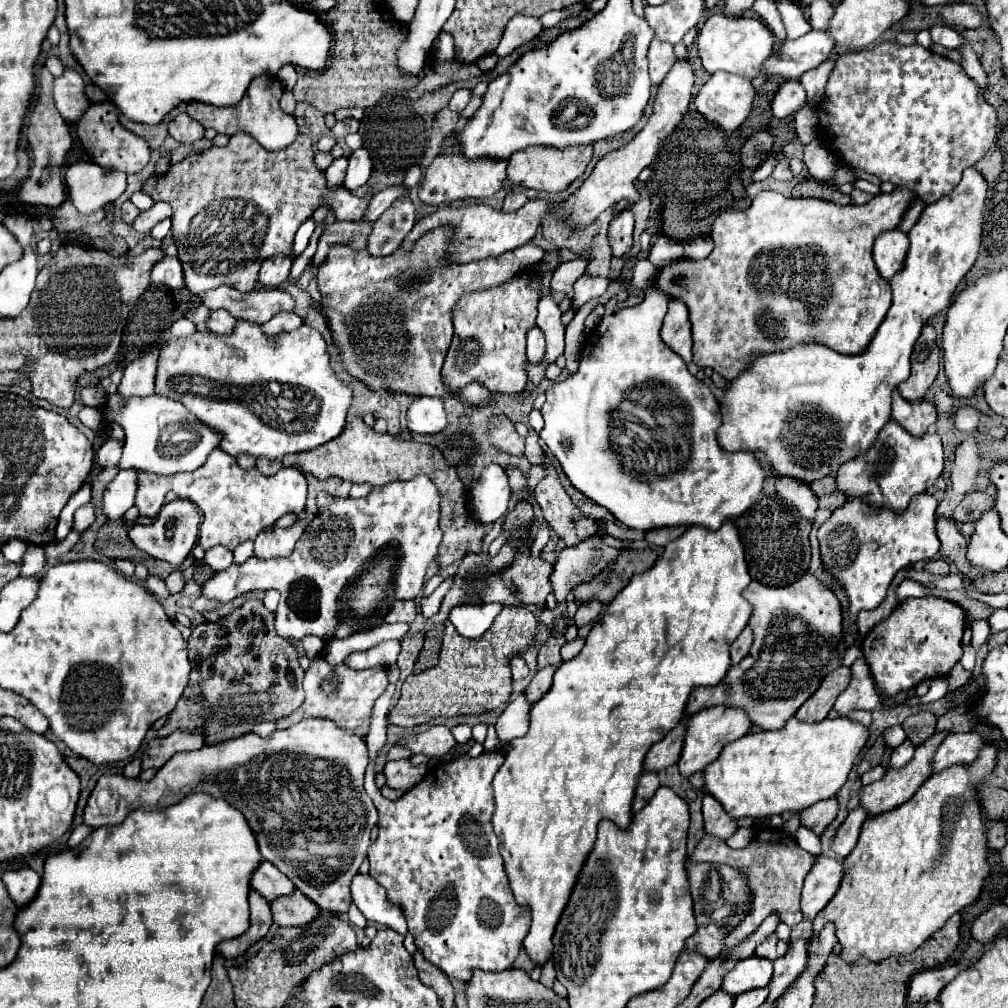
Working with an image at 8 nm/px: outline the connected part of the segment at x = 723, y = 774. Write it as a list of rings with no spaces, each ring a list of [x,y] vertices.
[[[790,718],[780,730],[750,732],[730,742],[718,760],[704,770],[704,792],[712,794],[732,818],[766,818],[794,812],[834,798],[844,786],[856,756],[870,738],[870,730],[850,718],[826,718],[818,724]]]

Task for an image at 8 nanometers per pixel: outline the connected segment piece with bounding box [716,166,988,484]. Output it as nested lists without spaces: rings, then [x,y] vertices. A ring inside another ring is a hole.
[[[970,166],[964,170],[960,184],[948,196],[924,208],[920,220],[908,234],[910,250],[904,270],[890,280],[894,296],[892,306],[862,354],[842,356],[816,342],[800,342],[794,348],[770,354],[752,354],[750,364],[730,382],[720,402],[722,426],[716,434],[718,444],[726,452],[762,452],[778,476],[792,476],[808,484],[834,476],[838,466],[856,458],[858,454],[866,454],[866,450],[874,444],[874,438],[878,438],[882,426],[890,422],[892,390],[910,376],[910,356],[922,326],[930,316],[938,314],[950,304],[958,282],[978,258],[986,192],[986,178],[974,166]]]

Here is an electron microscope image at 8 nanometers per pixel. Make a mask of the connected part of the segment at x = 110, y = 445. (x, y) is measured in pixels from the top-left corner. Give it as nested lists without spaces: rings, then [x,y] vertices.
[[[108,440],[106,444],[100,446],[96,454],[96,464],[102,468],[116,466],[120,462],[120,456],[122,456],[122,444],[118,444],[116,440]]]

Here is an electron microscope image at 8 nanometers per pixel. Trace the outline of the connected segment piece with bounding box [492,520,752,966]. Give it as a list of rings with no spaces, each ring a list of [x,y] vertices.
[[[728,520],[724,522],[716,532],[708,530],[704,526],[692,526],[686,530],[684,536],[678,540],[670,542],[666,546],[666,552],[660,560],[656,560],[654,570],[646,570],[632,578],[628,586],[608,604],[608,616],[602,616],[598,624],[590,630],[586,638],[584,650],[572,658],[570,662],[562,662],[562,666],[554,674],[552,688],[532,706],[530,712],[530,730],[522,738],[514,738],[506,746],[504,754],[504,764],[494,776],[494,814],[492,814],[492,826],[494,832],[500,840],[500,854],[504,858],[504,868],[512,886],[512,894],[518,902],[518,906],[528,908],[532,916],[532,926],[528,936],[524,938],[524,950],[528,958],[536,966],[544,966],[552,958],[552,936],[554,936],[554,924],[558,924],[558,918],[562,916],[562,910],[566,908],[566,902],[570,900],[570,890],[574,890],[574,882],[578,880],[578,874],[584,866],[584,860],[588,858],[590,850],[594,848],[596,842],[596,832],[598,832],[598,822],[600,820],[610,820],[618,828],[628,828],[632,822],[632,798],[636,790],[638,776],[644,772],[644,758],[652,744],[660,742],[684,716],[684,708],[688,704],[688,696],[694,688],[698,686],[716,686],[722,682],[730,668],[730,644],[740,636],[740,632],[746,628],[748,618],[752,614],[750,602],[744,600],[742,590],[750,584],[750,574],[748,566],[744,560],[744,548],[738,538],[738,528]]]

